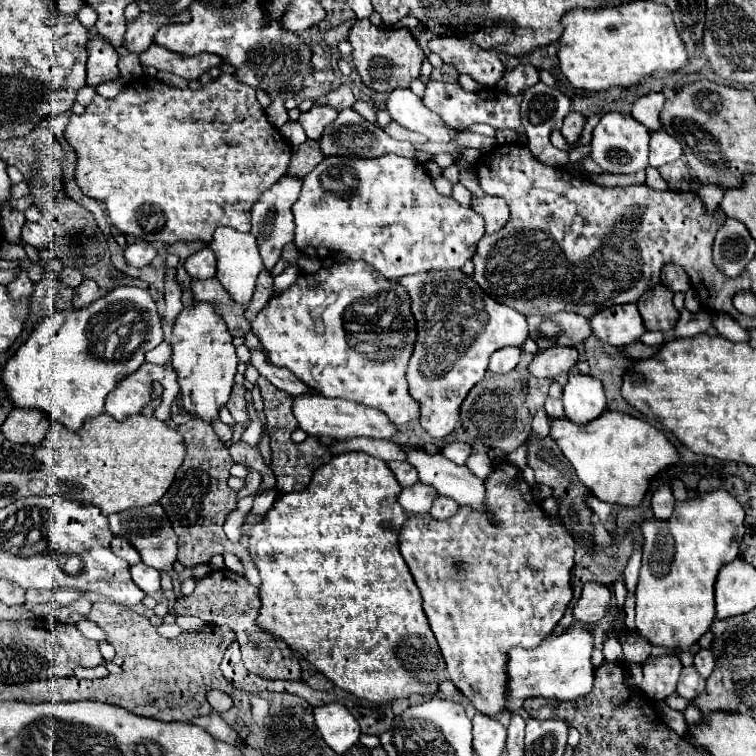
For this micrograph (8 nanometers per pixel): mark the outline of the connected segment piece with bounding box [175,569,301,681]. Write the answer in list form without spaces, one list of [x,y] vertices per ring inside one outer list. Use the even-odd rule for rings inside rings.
[[[229,569],[211,571],[209,575],[195,581],[195,591],[189,597],[183,597],[175,605],[175,615],[195,615],[203,623],[229,627],[241,645],[245,667],[251,673],[257,673],[265,679],[287,679],[287,681],[299,681],[301,679],[301,665],[299,659],[291,649],[287,649],[285,643],[271,639],[269,635],[263,635],[255,627],[259,609],[259,589],[253,587],[243,575],[231,573]]]

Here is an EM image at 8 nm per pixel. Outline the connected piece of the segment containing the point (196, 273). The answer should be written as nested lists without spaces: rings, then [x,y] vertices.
[[[201,249],[193,255],[189,255],[185,261],[183,261],[183,267],[185,271],[189,273],[191,279],[209,279],[209,277],[215,277],[215,255],[211,249]]]

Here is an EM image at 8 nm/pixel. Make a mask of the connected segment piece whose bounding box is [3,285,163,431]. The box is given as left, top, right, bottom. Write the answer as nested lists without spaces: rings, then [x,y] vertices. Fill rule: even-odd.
[[[121,285],[109,291],[105,297],[95,299],[91,305],[69,311],[55,311],[41,319],[31,337],[15,351],[3,371],[3,383],[11,391],[11,399],[19,407],[33,407],[43,411],[49,419],[63,423],[67,429],[79,429],[87,417],[103,413],[105,397],[117,387],[121,379],[139,369],[145,361],[145,353],[163,341],[161,317],[153,297],[135,285]]]

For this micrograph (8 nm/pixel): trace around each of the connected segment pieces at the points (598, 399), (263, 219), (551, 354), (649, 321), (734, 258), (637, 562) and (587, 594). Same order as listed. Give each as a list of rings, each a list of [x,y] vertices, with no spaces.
[[[571,373],[563,387],[565,417],[575,423],[589,423],[605,411],[603,383],[591,375]]]
[[[281,177],[251,207],[251,235],[257,239],[259,255],[263,259],[263,267],[267,271],[273,271],[273,267],[277,265],[277,261],[281,257],[281,251],[283,251],[283,245],[287,245],[295,239],[295,225],[293,225],[291,205],[297,201],[299,191],[301,191],[301,179]]]
[[[551,347],[543,349],[535,355],[535,359],[529,365],[529,371],[535,377],[565,377],[577,363],[577,349],[575,347]]]
[[[661,283],[647,291],[637,301],[637,307],[647,331],[667,333],[679,317],[679,311],[673,307],[673,293]]]
[[[727,217],[719,227],[713,241],[713,263],[721,273],[735,277],[745,265],[755,257],[755,239],[749,235],[747,227]]]
[[[635,549],[633,555],[631,555],[631,559],[627,561],[627,567],[625,567],[625,587],[627,587],[629,591],[633,591],[635,585],[637,585],[639,567],[641,567],[641,551]]]
[[[587,583],[583,587],[583,593],[579,601],[573,607],[573,619],[593,625],[599,619],[603,619],[609,611],[609,601],[611,601],[611,591],[607,585],[599,583]]]

